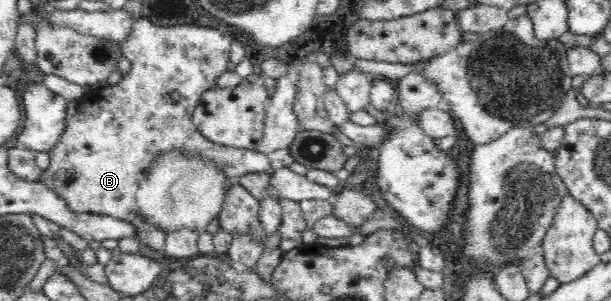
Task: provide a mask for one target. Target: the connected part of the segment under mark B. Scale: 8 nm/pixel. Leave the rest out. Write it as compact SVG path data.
M149 18L133 21L131 32L120 42L124 57L131 61L132 68L116 84L94 87L77 100L77 112L66 118L66 128L49 152L50 165L42 171L39 181L55 191L69 209L75 213L95 213L124 220L136 228L136 239L151 251L164 250L167 234L155 228L138 214L136 208L136 190L146 177L148 166L163 151L181 149L187 153L197 153L211 159L227 177L239 177L243 174L266 172L270 177L275 170L266 154L254 150L219 146L205 138L193 124L193 112L200 96L212 88L217 88L216 78L227 70L230 64L229 50L231 34L211 26L181 24L161 26Z

